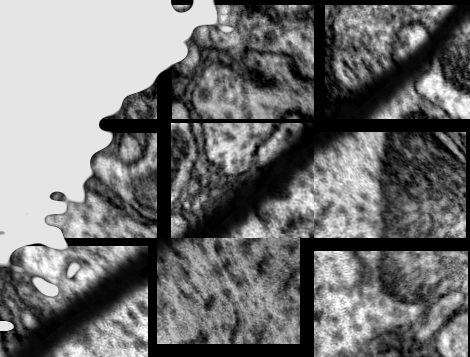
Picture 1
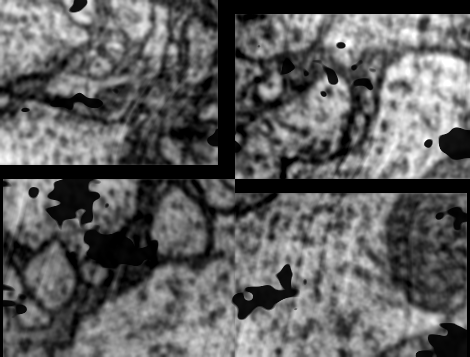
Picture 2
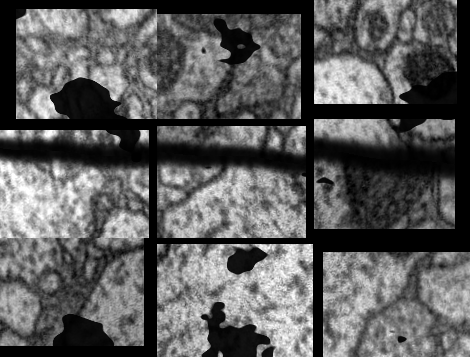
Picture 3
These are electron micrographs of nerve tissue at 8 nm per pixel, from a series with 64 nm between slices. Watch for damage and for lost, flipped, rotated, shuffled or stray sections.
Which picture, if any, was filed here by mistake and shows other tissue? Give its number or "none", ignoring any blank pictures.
none

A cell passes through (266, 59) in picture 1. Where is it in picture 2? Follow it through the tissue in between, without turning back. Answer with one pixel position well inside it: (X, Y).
(211, 50)

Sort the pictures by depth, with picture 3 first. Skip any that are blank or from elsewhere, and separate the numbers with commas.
3, 2, 1

